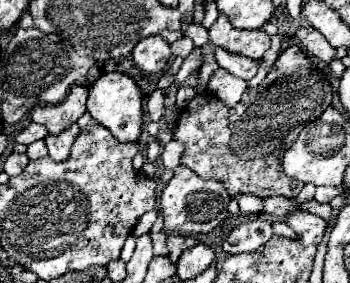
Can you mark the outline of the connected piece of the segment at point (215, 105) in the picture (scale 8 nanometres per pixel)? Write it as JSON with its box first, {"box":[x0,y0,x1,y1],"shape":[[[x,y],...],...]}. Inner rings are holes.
{"box":[174,45,332,197],"shape":[[[298,45],[288,47],[258,87],[248,87],[236,107],[226,109],[216,97],[198,95],[182,111],[174,139],[186,145],[182,165],[202,179],[220,179],[232,197],[296,197],[302,181],[284,175],[280,157],[310,121],[318,119],[332,105],[332,87]],[[292,183],[292,185],[290,185]]]}

